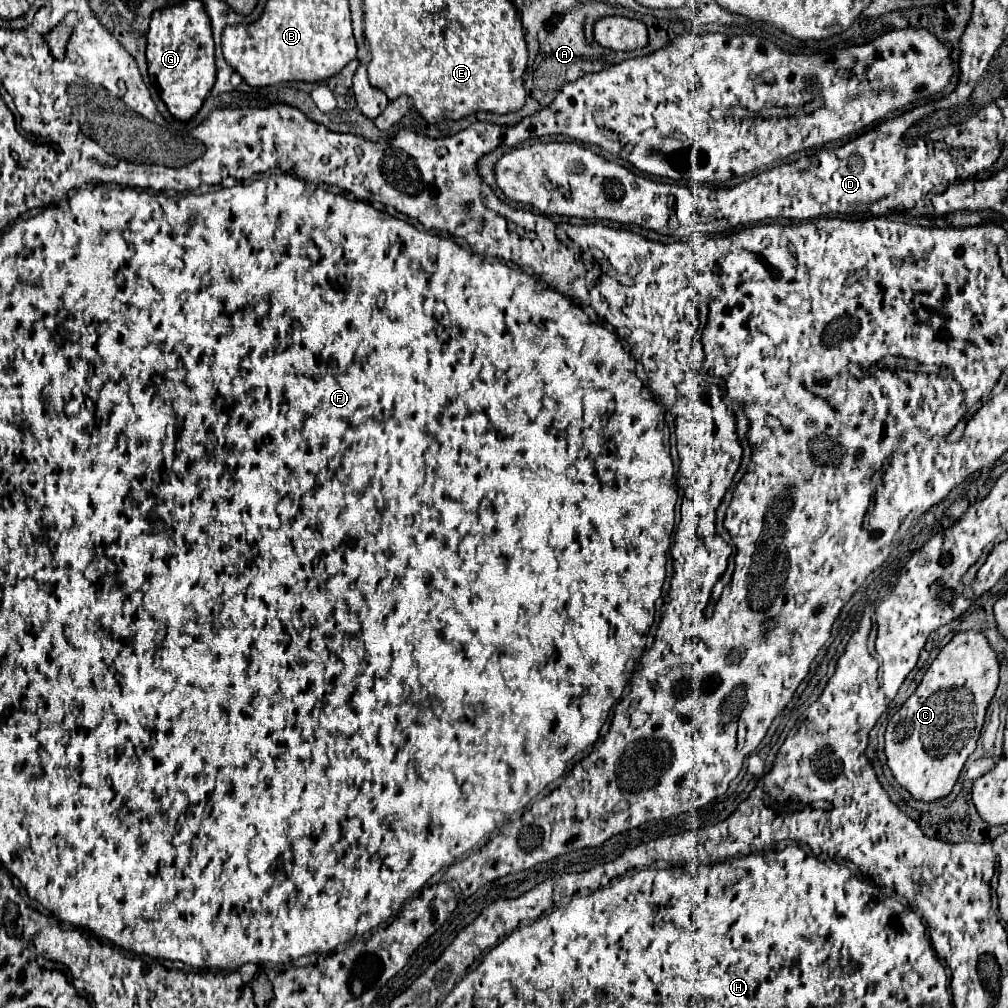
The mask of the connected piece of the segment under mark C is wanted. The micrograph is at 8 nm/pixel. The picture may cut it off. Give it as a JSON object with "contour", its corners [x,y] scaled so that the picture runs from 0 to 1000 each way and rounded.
{"contour":[[[951,627],[945,635],[930,649],[926,659],[920,663],[910,685],[894,698],[890,708],[880,718],[878,724],[878,748],[880,758],[888,770],[888,774],[908,792],[916,796],[926,796],[943,788],[949,772],[955,764],[957,754],[965,748],[971,726],[975,720],[977,704],[989,685],[991,677],[991,657],[981,641],[979,633],[971,627]]]}

